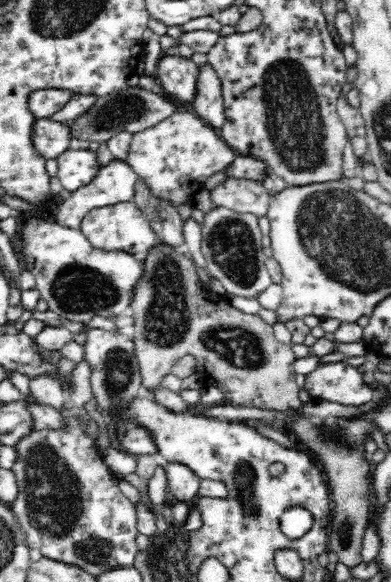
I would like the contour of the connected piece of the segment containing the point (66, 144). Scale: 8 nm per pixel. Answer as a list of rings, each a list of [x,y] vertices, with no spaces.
[[[35,117],[31,124],[30,142],[35,153],[45,160],[55,159],[74,145],[67,122],[56,122],[50,117]]]

